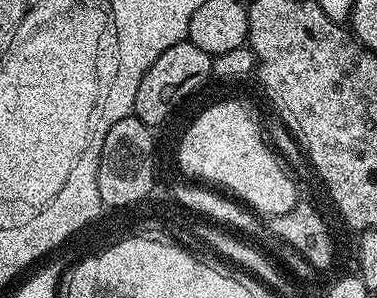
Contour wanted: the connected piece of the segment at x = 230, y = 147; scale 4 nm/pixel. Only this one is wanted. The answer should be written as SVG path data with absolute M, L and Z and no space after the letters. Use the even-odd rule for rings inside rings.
M222 100L219 104L210 104L190 125L185 125L184 131L187 133L187 138L182 142L181 154L177 156L177 167L183 177L193 178L195 181L225 190L231 197L237 198L246 208L253 210L262 218L287 214L288 210L292 210L300 201L298 188L294 185L293 178L289 176L291 173L287 171L283 161L276 155L275 149L268 143L263 129L261 132L257 122L246 113L244 105L237 104L234 100Z

